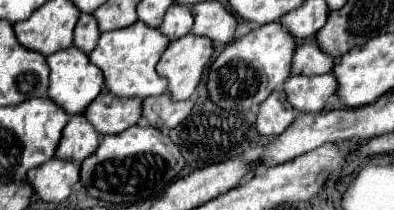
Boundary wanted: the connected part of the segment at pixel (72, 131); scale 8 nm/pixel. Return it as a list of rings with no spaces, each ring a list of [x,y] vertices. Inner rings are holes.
[[[81,114],[71,116],[67,126],[63,128],[63,136],[55,150],[55,158],[81,164],[91,152],[97,150],[97,136],[99,134],[95,132],[95,128]]]

